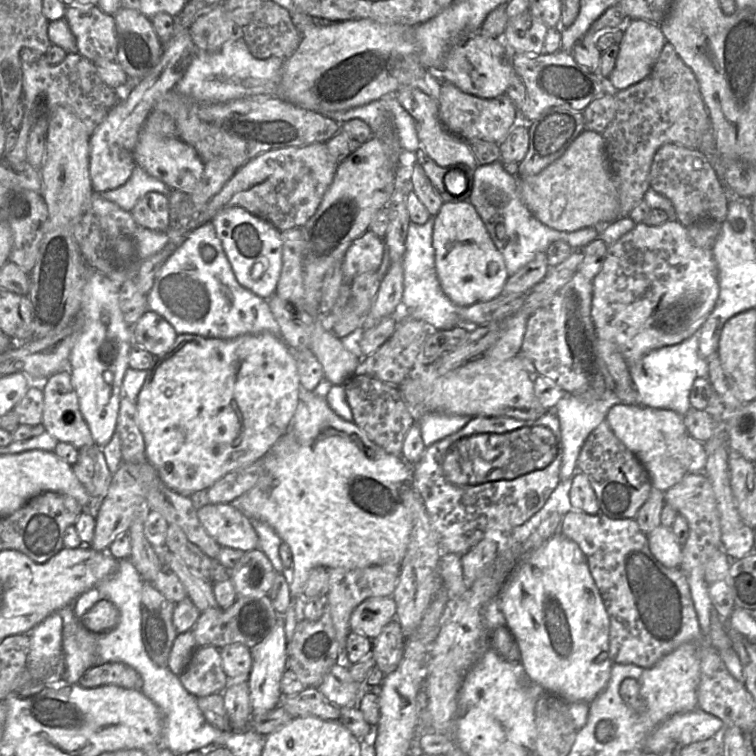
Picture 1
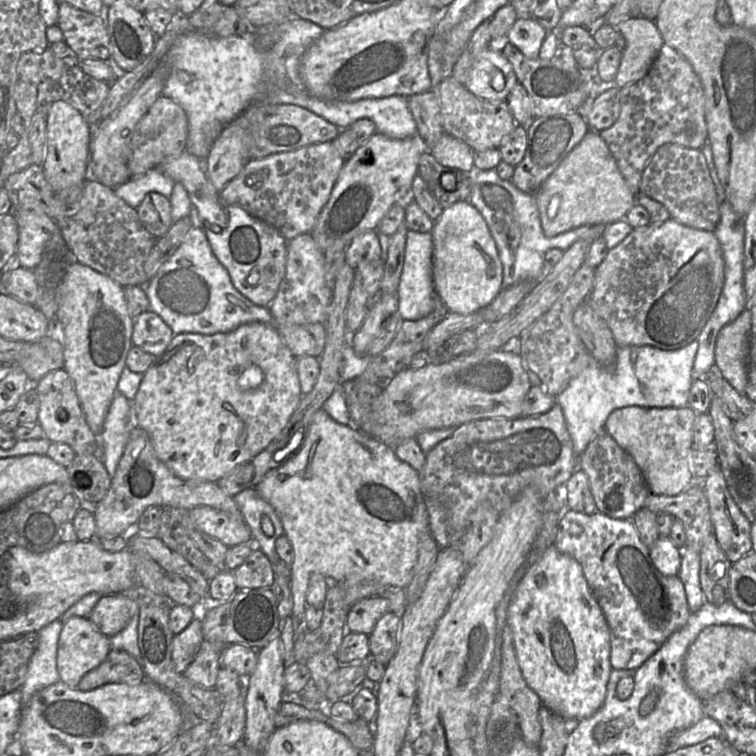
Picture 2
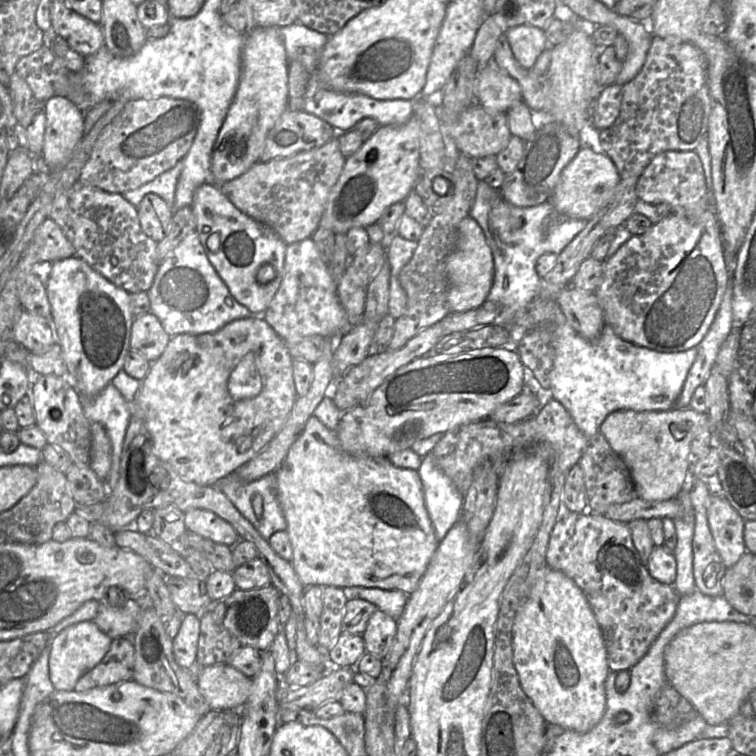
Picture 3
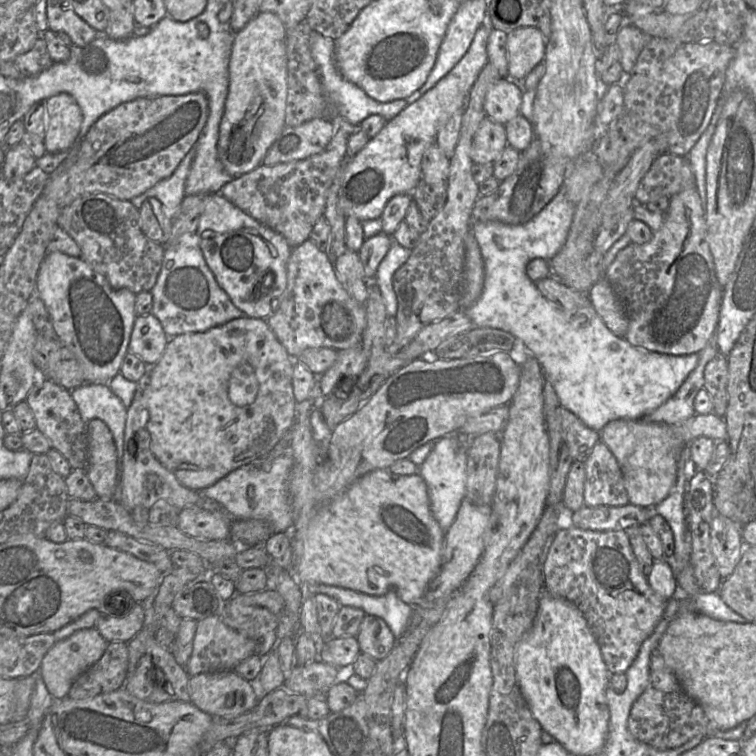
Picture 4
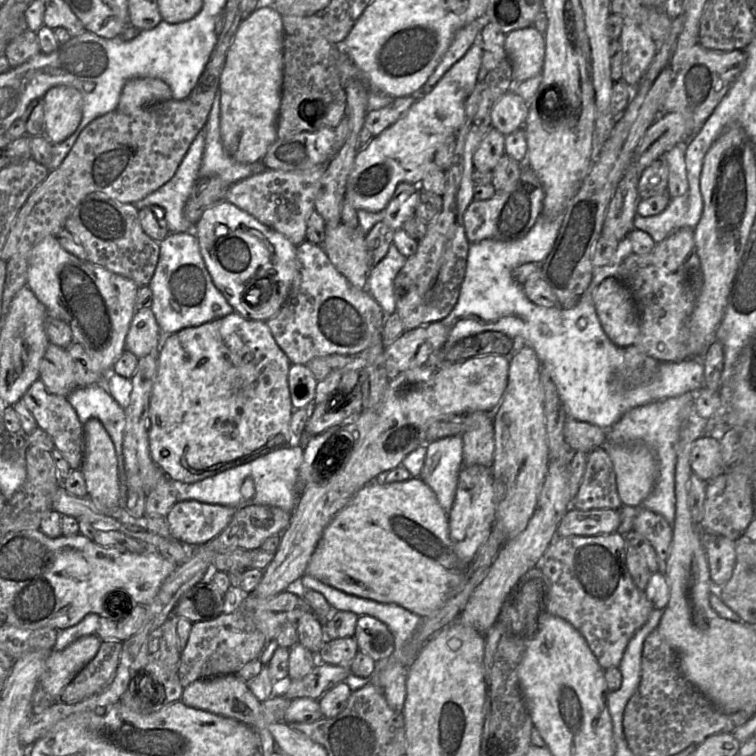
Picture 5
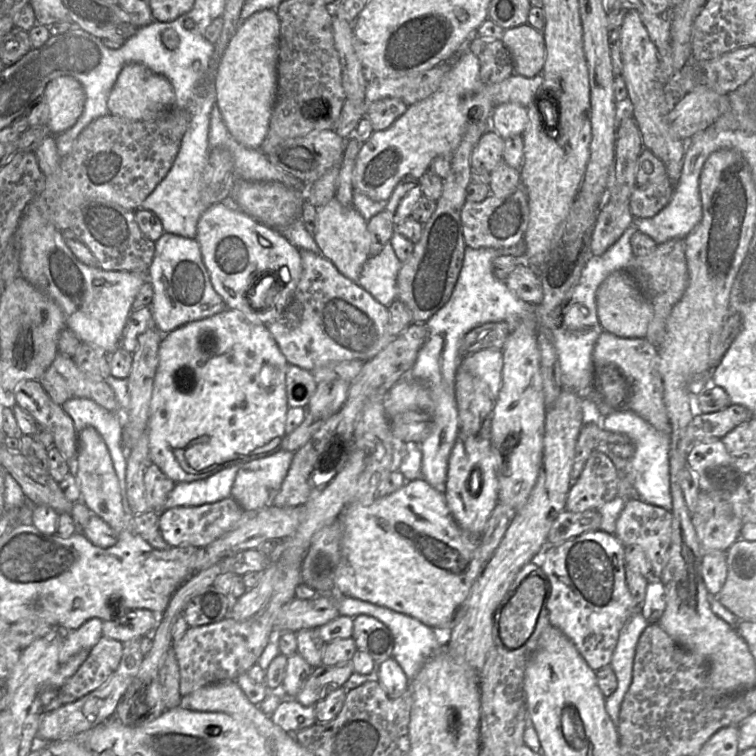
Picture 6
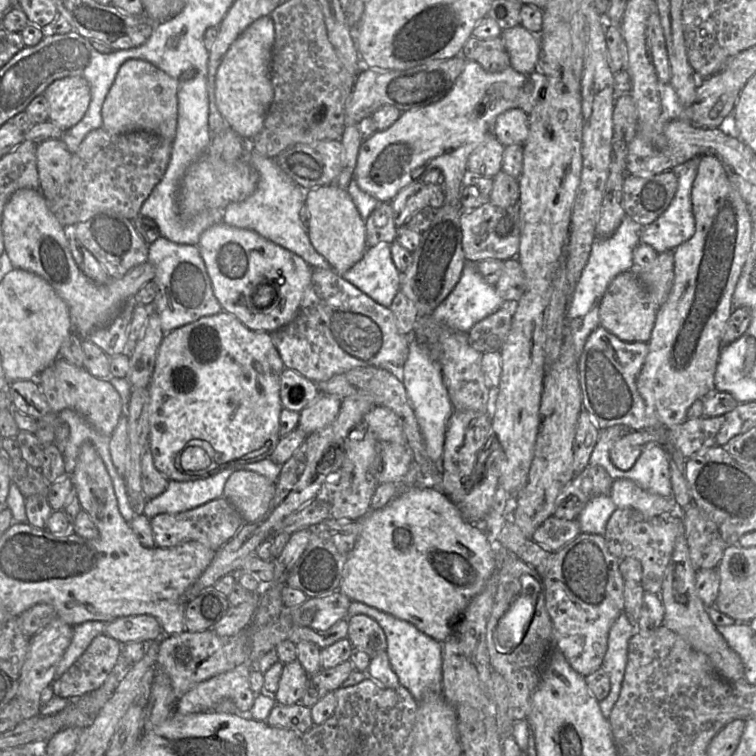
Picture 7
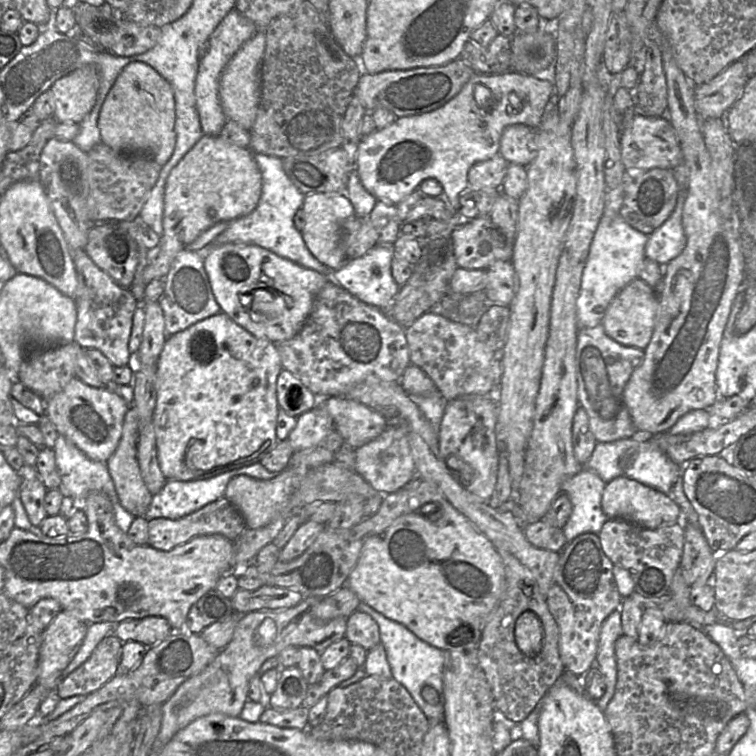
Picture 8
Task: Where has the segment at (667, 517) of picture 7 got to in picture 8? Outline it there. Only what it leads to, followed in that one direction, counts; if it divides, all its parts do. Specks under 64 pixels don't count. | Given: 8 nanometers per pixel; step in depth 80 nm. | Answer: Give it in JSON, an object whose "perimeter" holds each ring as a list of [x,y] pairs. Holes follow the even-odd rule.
{"perimeter":[[[682,518],[656,529],[647,529],[623,519],[607,519],[598,533],[605,555],[613,565],[629,571],[634,581],[634,593],[647,600],[660,599],[671,587],[675,572],[680,567],[684,547]]]}

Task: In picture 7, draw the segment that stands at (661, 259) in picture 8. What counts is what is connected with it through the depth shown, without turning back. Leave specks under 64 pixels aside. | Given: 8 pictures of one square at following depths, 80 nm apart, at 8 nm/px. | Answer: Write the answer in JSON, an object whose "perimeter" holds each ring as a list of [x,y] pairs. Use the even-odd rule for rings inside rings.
{"perimeter":[[[695,157],[688,160],[679,169],[671,170],[677,171],[678,176],[678,188],[673,200],[668,208],[654,222],[642,227],[642,233],[640,235],[641,242],[653,247],[658,254],[666,251],[674,251],[681,244],[691,239],[695,233],[696,225],[693,215],[691,193],[698,166],[699,157]]]}

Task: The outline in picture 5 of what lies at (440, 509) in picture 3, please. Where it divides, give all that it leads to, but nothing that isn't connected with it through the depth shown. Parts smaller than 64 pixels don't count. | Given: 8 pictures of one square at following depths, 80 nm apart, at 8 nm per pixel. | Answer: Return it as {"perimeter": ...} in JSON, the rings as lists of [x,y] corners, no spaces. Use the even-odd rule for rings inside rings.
{"perimeter":[[[447,436],[425,446],[426,456],[419,477],[431,488],[439,505],[448,514],[463,467],[462,436]]]}

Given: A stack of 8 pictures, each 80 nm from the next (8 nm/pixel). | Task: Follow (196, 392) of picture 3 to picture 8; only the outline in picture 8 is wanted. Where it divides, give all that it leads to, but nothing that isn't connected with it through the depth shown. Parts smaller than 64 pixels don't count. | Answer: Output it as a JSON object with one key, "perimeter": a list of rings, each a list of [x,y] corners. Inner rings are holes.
{"perimeter":[[[221,311],[191,325],[183,331],[167,336],[156,364],[157,398],[152,417],[156,435],[158,463],[165,478],[167,480],[175,479],[180,481],[209,478],[259,462],[268,452],[273,450],[279,441],[276,436],[277,415],[280,408],[277,401],[277,378],[282,369],[277,344],[267,339],[255,337]]]}

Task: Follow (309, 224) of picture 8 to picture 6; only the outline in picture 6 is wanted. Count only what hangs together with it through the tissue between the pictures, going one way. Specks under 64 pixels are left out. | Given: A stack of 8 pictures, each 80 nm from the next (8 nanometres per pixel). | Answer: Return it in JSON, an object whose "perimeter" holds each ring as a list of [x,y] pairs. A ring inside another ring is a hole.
{"perimeter":[[[336,197],[327,204],[316,207],[317,225],[312,235],[320,254],[353,282],[358,281],[363,265],[369,257],[367,221],[353,207],[343,206]]]}

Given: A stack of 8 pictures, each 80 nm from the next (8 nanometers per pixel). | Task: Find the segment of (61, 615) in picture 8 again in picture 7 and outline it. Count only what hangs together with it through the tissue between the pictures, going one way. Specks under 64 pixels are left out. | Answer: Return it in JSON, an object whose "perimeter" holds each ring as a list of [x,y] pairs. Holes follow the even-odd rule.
{"perimeter":[[[56,618],[30,639],[16,696],[23,720],[40,715],[42,691],[52,685],[56,678],[60,677],[56,676],[56,671],[66,649],[71,643],[73,632],[74,626],[60,618]]]}

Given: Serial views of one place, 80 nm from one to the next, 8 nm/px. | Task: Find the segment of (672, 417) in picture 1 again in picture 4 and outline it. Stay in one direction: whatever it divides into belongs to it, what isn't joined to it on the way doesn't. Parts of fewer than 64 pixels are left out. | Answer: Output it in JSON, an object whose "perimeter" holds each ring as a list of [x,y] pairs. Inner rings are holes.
{"perimeter":[[[713,412],[695,414],[680,425],[647,422],[643,419],[616,419],[601,430],[603,443],[615,456],[622,471],[629,503],[654,507],[670,493],[677,480],[679,455],[696,438],[705,436],[716,441],[728,439],[727,425],[723,418]]]}

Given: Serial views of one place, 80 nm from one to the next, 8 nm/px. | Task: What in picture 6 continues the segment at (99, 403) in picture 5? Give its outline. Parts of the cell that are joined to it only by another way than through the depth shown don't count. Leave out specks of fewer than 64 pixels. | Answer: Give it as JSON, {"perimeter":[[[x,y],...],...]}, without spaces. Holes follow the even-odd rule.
{"perimeter":[[[73,398],[62,405],[71,417],[79,434],[86,427],[94,427],[102,436],[113,461],[118,478],[124,512],[132,516],[126,493],[126,450],[123,444],[123,413],[111,412],[87,398]]]}

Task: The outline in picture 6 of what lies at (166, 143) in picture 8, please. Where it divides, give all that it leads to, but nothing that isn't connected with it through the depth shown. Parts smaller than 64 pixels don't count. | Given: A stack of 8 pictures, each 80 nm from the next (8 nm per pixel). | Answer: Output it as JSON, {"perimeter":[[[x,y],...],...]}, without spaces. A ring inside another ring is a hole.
{"perimeter":[[[128,63],[119,73],[109,94],[107,108],[109,113],[133,121],[150,121],[166,110],[175,107],[175,92],[170,81],[152,72],[141,63]]]}

